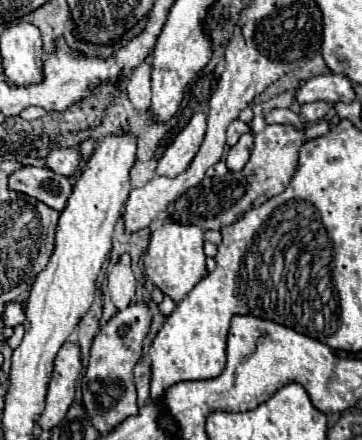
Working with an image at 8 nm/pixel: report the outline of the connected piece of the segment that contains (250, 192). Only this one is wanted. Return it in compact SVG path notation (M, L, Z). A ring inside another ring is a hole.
M268 125L264 131L254 135L254 149L250 161L240 171L230 171L224 177L206 177L200 185L190 187L180 199L176 199L168 207L168 215L172 215L180 223L198 225L202 229L218 231L224 225L234 223L252 207L262 205L266 199L282 193L294 171L298 169L298 151L304 143L304 129L296 129L294 125Z

